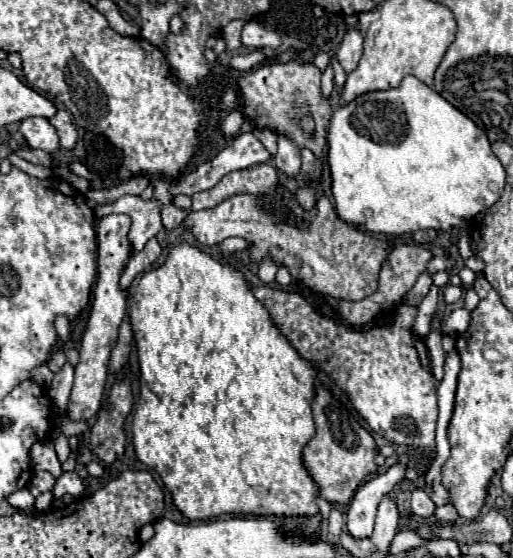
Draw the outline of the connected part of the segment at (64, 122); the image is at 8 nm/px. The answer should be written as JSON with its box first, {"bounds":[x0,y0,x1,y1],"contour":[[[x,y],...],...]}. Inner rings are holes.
{"bounds":[49,109,77,149],"contour":[[[57,109],[57,113],[53,117],[49,117],[49,123],[55,127],[61,147],[63,149],[73,149],[75,141],[77,141],[77,131],[71,123],[71,113],[65,111],[65,109]]]}

